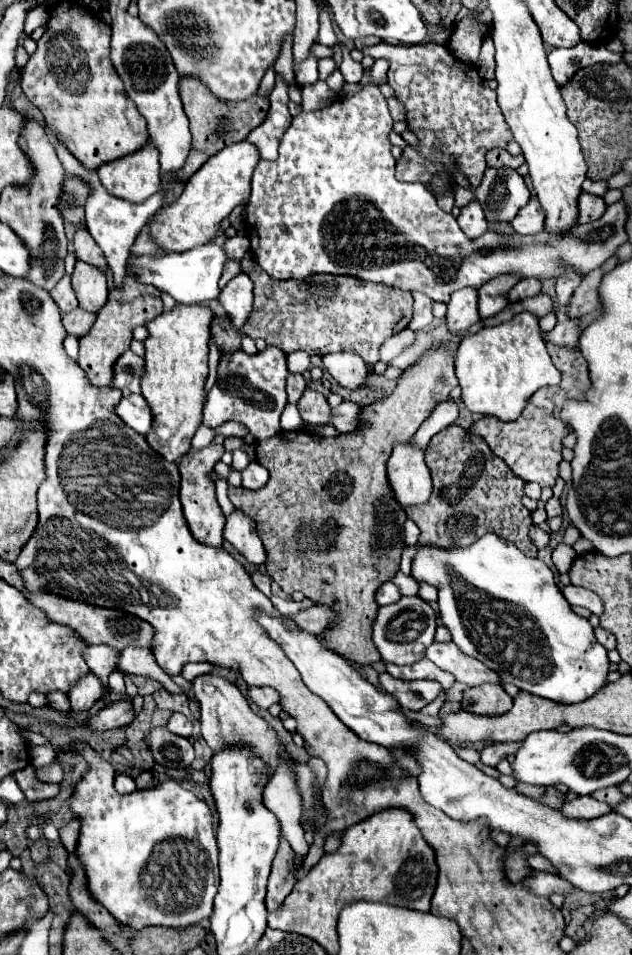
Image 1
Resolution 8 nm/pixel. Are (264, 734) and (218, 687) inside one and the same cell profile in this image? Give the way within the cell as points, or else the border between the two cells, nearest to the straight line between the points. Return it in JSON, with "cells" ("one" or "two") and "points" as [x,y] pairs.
{"cells":"one","points":[[235,700]]}

